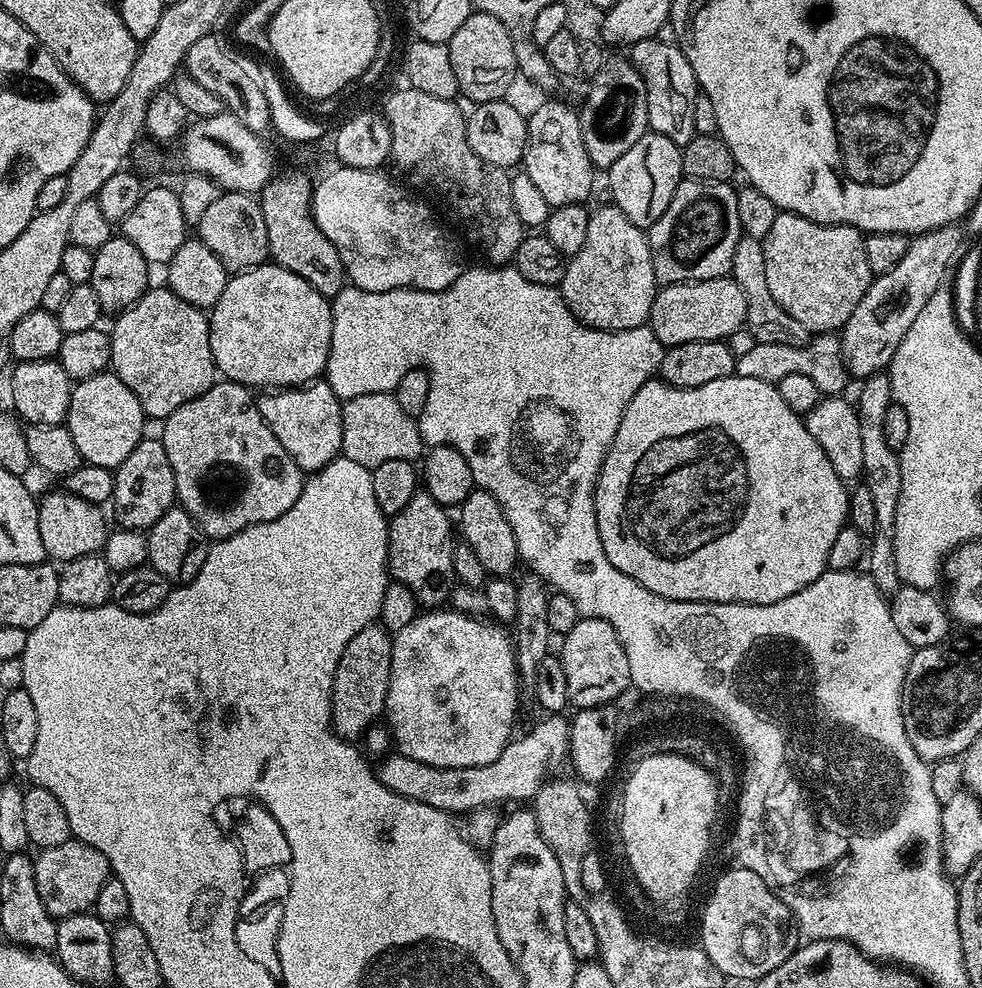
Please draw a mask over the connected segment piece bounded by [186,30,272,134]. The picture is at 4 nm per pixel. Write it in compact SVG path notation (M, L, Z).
M216 30L210 31L198 38L194 46L190 46L186 57L187 75L193 76L199 84L206 86L206 90L210 90L210 94L218 97L225 109L233 112L238 122L242 122L242 126L246 126L251 132L264 134L264 131L269 131L272 123L270 106L266 102L264 72L251 60L253 57L247 51L237 47L229 37L228 41L218 33Z

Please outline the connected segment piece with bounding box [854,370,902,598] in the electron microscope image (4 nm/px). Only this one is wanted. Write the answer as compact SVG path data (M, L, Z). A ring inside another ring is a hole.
M880 371L868 376L862 380L859 385L860 393L854 399L854 407L858 414L858 431L862 437L862 482L866 487L870 488L871 498L874 501L875 531L871 533L870 543L866 548L866 565L867 571L870 573L872 580L878 586L878 590L886 598L890 598L902 586L900 575L896 573L896 563L894 562L894 514L898 512L898 494L902 492L902 470L900 469L900 457L897 449L890 446L890 442L886 442L886 429L883 427L886 422L886 410L891 404L892 387L890 386L890 378L887 371Z

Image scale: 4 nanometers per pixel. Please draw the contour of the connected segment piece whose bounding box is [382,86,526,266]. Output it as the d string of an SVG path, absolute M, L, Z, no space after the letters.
M401 86L382 104L382 115L388 120L392 139L390 160L402 171L417 176L426 187L433 188L444 199L445 206L472 231L472 236L480 243L489 265L504 266L515 261L518 246L526 235L525 226L518 218L518 210L514 210L514 198L510 198L512 176L503 168L482 162L482 158L478 158L478 154L470 150L470 142L466 142L466 112L458 105L456 100L433 98L430 94L422 94L422 90L417 88Z

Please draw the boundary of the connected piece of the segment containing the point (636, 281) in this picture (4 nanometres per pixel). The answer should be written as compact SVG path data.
M614 206L607 207L592 212L586 243L582 245L582 250L578 250L578 254L571 256L565 263L564 277L558 287L565 302L568 303L568 309L588 328L607 332L643 328L648 324L648 315L658 291L652 251L648 245L645 229L634 226L634 222L630 222L630 218L622 214L622 210Z

